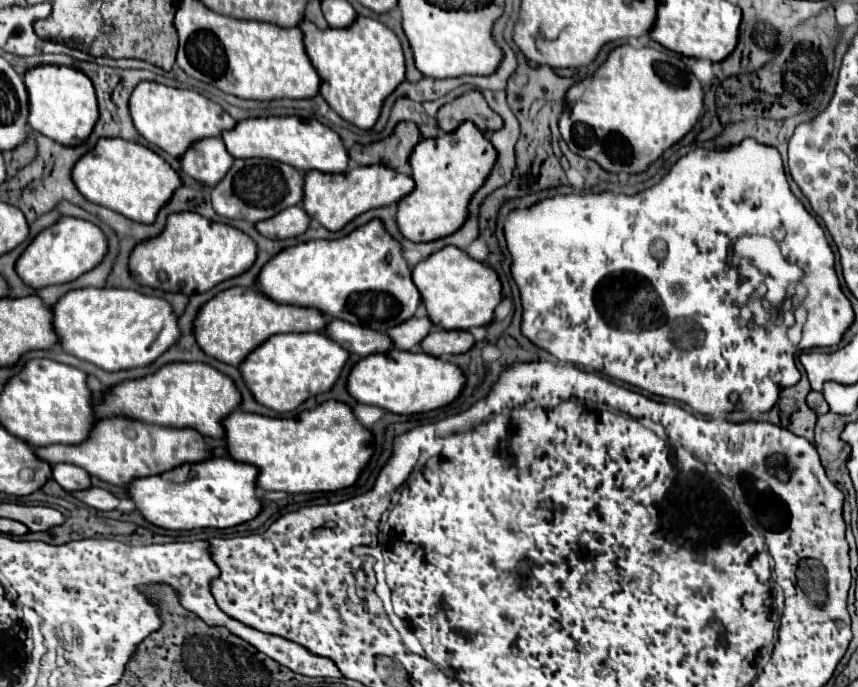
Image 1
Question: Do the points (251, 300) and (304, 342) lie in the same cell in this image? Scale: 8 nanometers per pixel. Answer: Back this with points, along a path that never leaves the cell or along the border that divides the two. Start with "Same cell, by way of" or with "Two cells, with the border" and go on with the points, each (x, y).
Two cells, with the border (238, 366), (253, 349), (256, 349), (273, 335), (324, 332)

